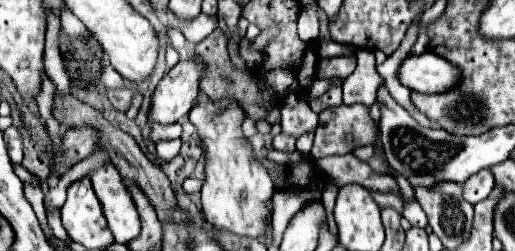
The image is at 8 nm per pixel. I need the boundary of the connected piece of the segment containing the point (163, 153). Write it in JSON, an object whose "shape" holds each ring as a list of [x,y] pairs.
{"shape":[[[180,139],[160,141],[156,144],[157,155],[164,161],[169,161],[178,155],[182,142]]]}

